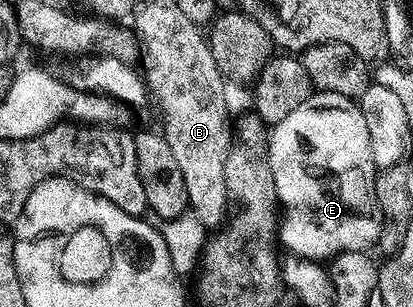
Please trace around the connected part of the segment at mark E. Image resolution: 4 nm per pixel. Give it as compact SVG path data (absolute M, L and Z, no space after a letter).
M315 91L307 103L302 104L296 110L292 110L292 114L288 114L288 118L284 118L280 123L273 125L271 132L274 133L270 136L270 149L265 149L264 155L267 164L270 165L270 173L274 179L273 195L280 206L282 203L280 232L282 228L282 244L287 248L285 251L307 259L322 260L339 256L342 252L360 252L369 249L369 244L373 245L377 241L378 232L382 228L382 215L376 202L376 186L374 185L376 169L368 142L367 127L364 126L361 111L356 107L355 101L351 97L341 96L335 92Z

